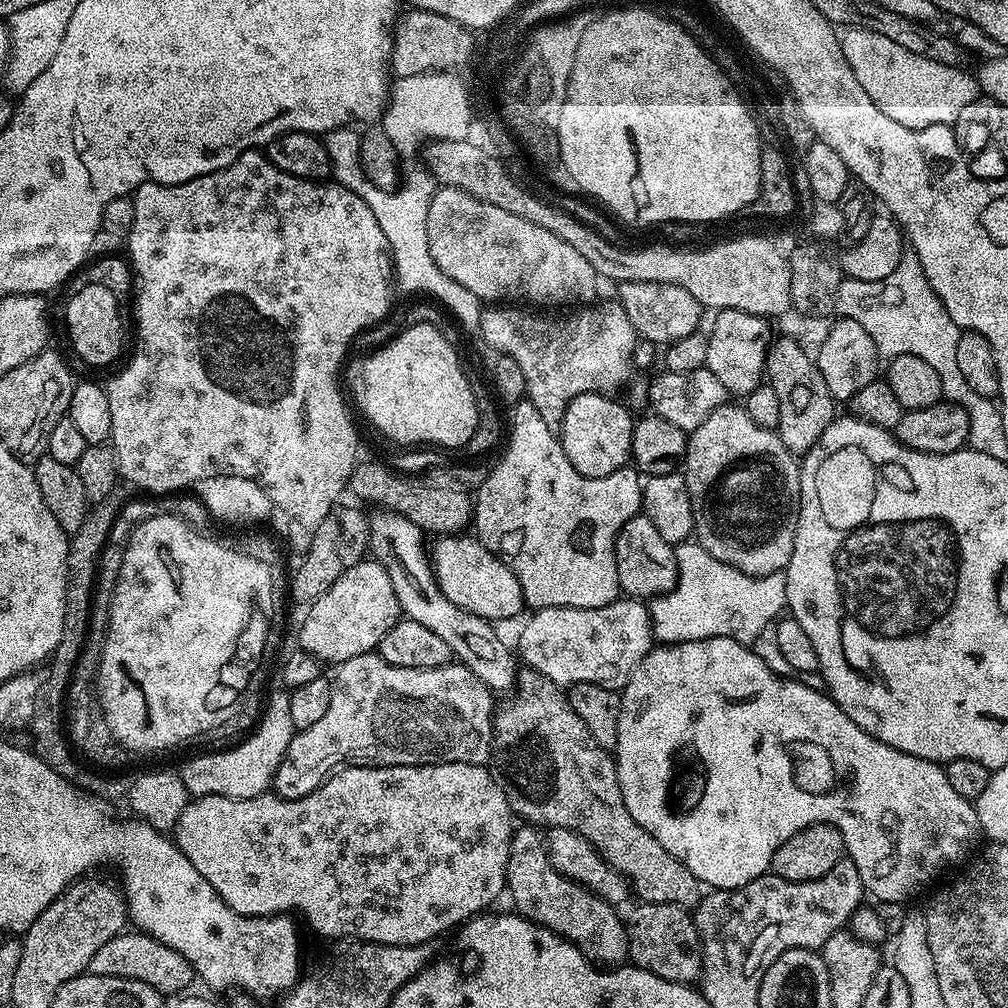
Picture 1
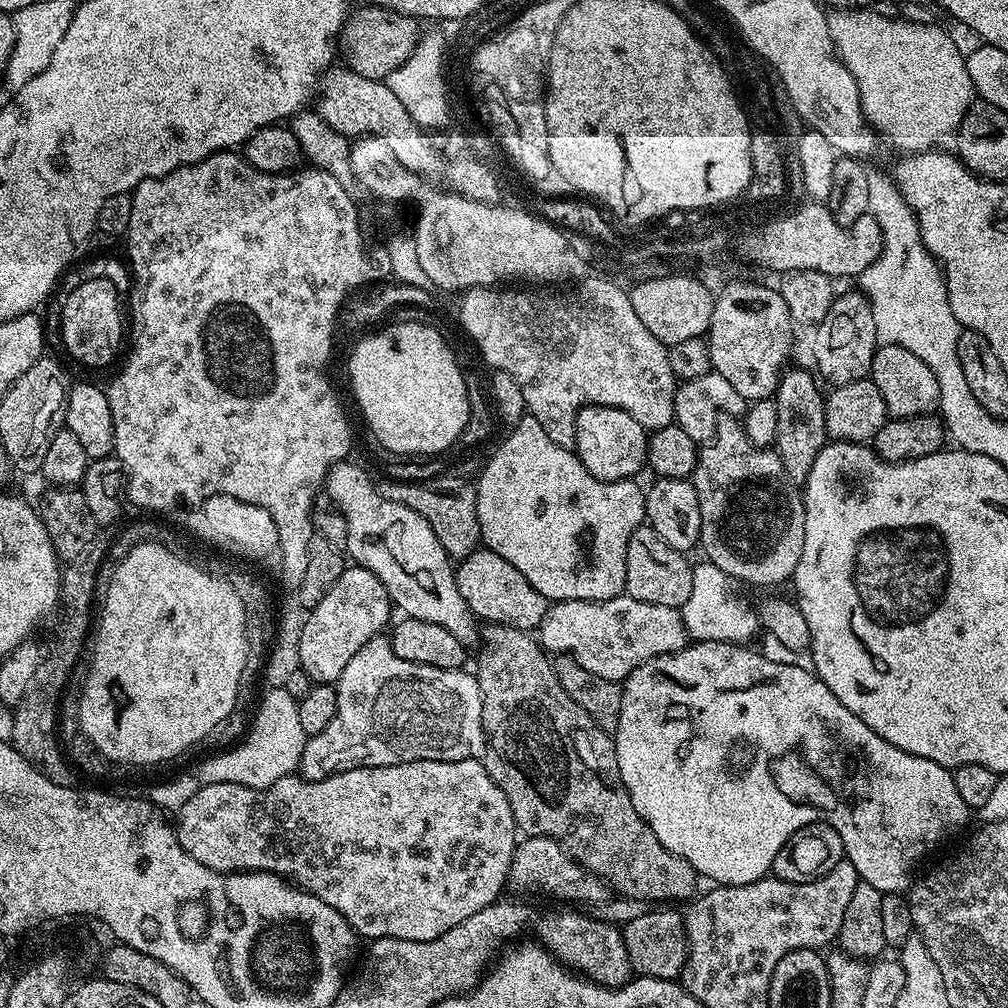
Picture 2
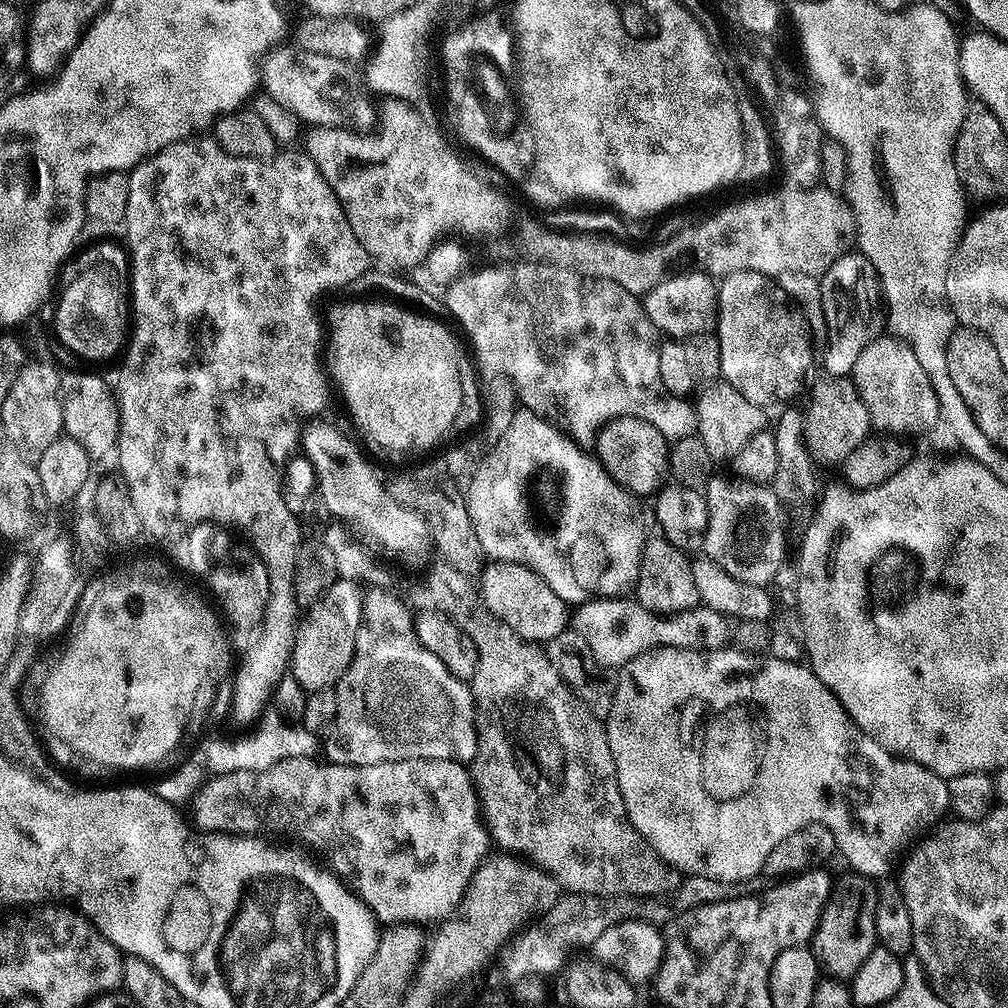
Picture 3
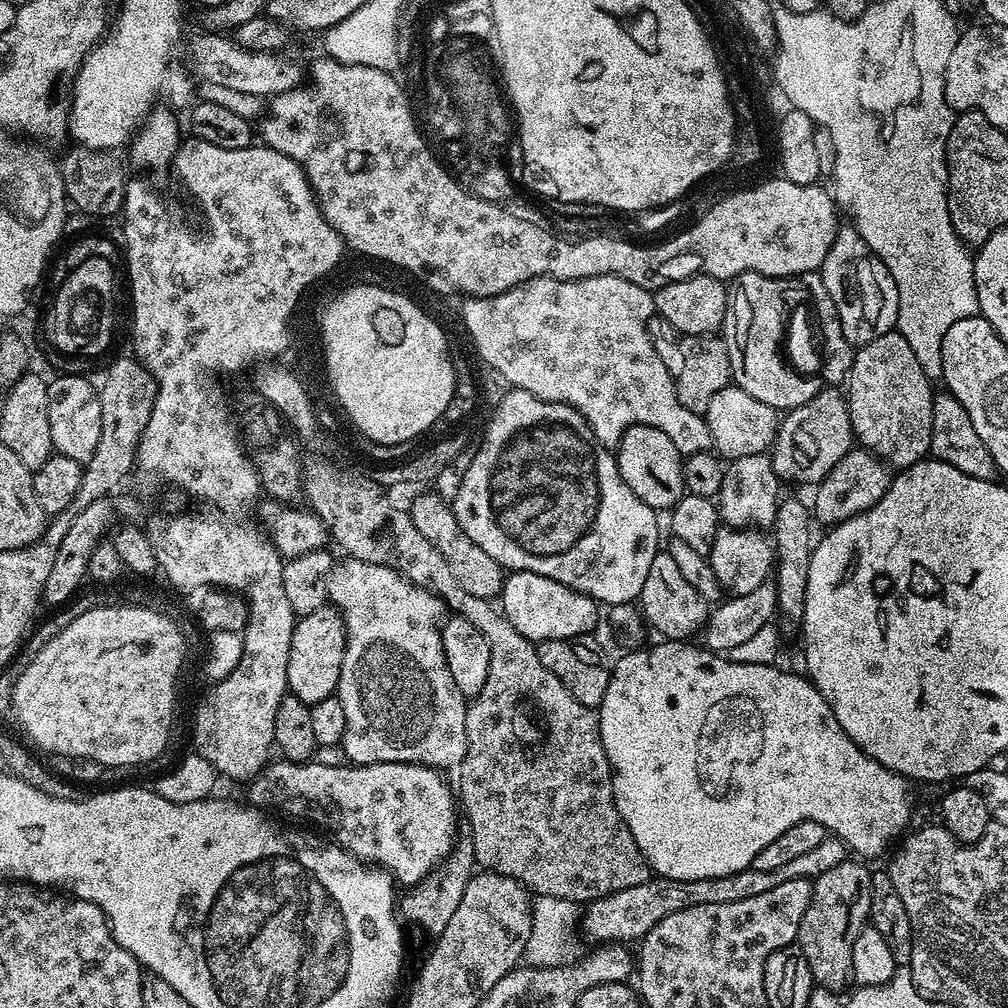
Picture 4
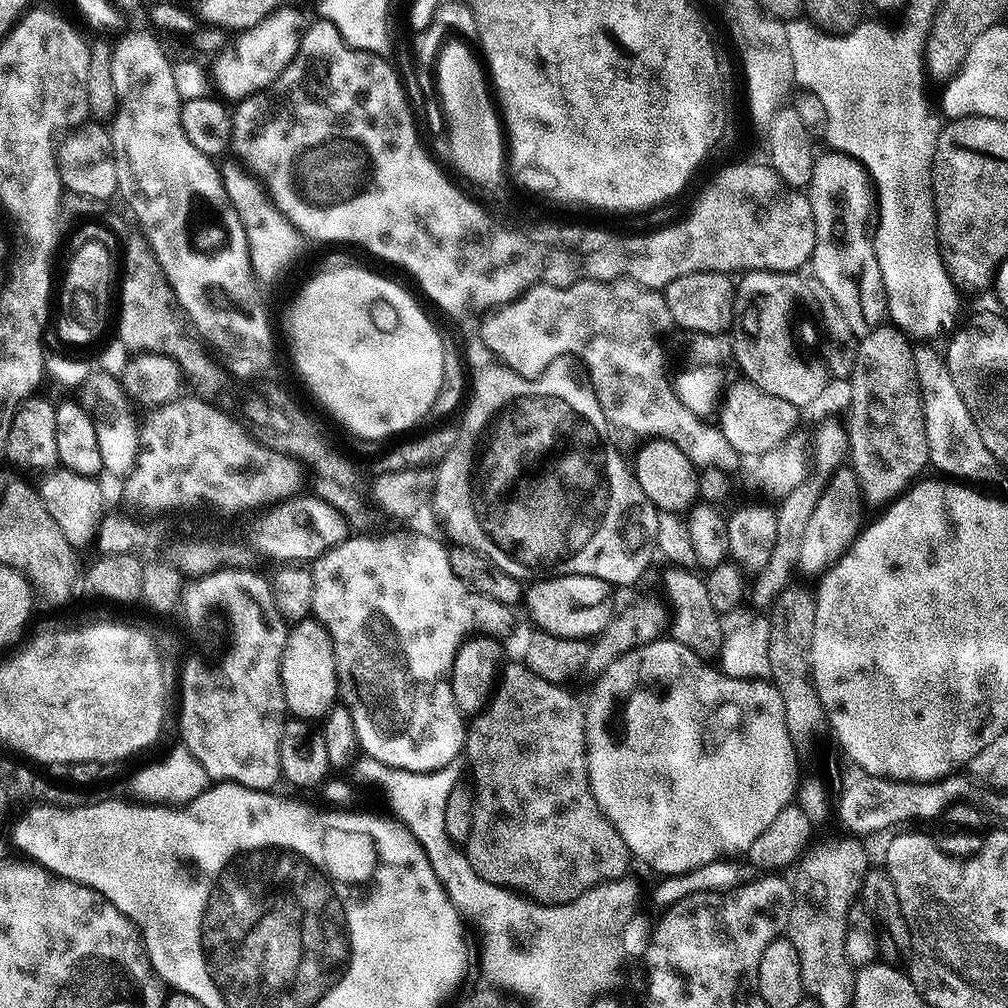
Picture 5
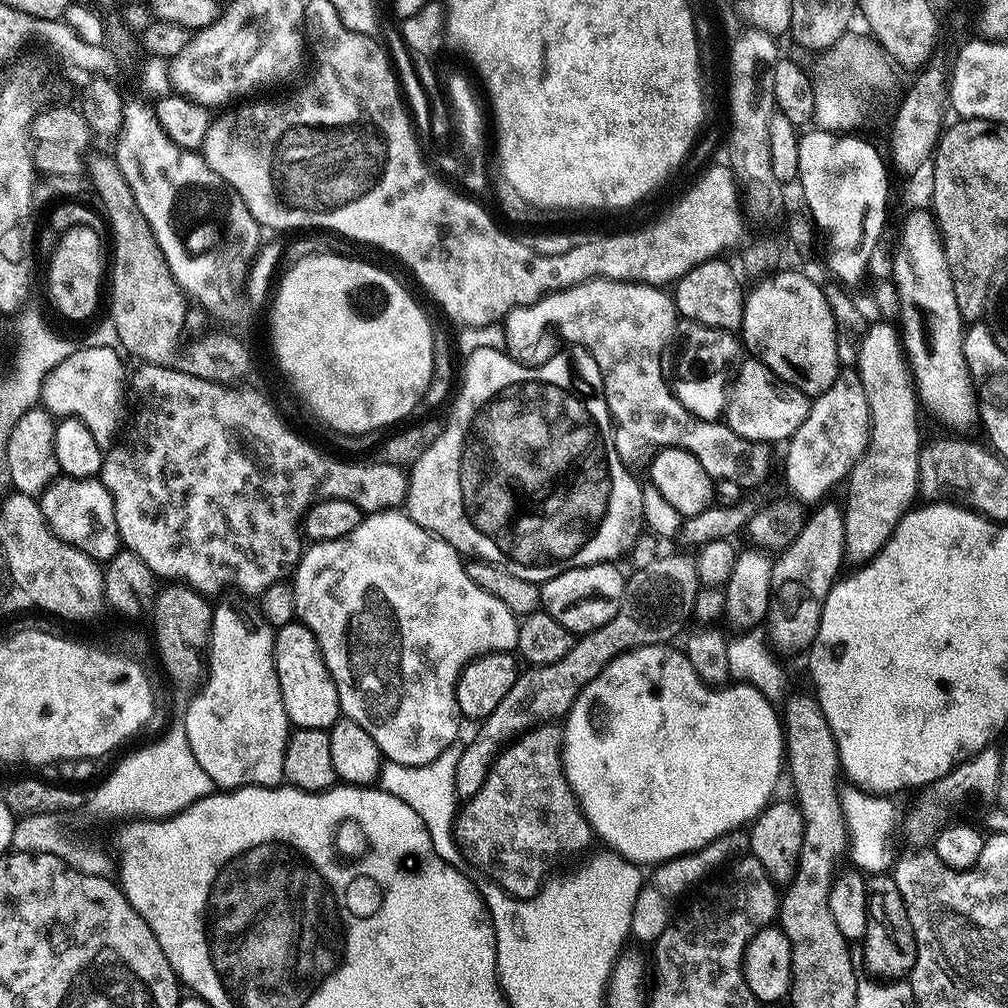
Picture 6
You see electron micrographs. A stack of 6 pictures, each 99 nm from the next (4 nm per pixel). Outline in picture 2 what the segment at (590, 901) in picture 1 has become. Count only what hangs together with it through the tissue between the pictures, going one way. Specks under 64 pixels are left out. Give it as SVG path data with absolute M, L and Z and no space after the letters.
M556 906L553 912L544 912L541 916L539 913L534 920L534 932L536 928L537 934L540 935L539 943L547 948L561 964L571 968L577 974L583 974L593 984L601 984L607 988L621 988L634 976L632 963L626 954L623 931L617 925L600 919L599 915L587 916L584 912L587 911L577 910L572 906Z

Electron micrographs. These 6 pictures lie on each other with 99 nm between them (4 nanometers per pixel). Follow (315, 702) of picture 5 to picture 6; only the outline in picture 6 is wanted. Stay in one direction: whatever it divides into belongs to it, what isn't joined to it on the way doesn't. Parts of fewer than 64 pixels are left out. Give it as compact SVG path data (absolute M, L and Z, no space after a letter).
M293 622L276 629L276 669L286 714L296 728L327 730L341 719L340 699L334 678L330 678L330 670L326 670L318 642L305 624Z

